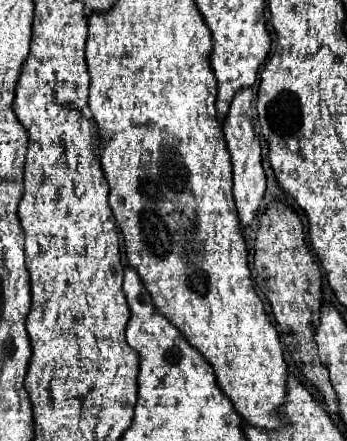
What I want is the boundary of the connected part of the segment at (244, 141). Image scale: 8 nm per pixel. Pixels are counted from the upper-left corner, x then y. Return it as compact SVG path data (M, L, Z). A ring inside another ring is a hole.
M251 88L235 94L229 114L225 118L225 124L223 124L227 150L231 154L231 164L233 164L233 196L235 196L241 226L253 224L253 220L259 214L263 194L265 194L265 172L263 172L263 164L261 164L261 144L259 144L259 136L255 132L251 98L253 98Z

